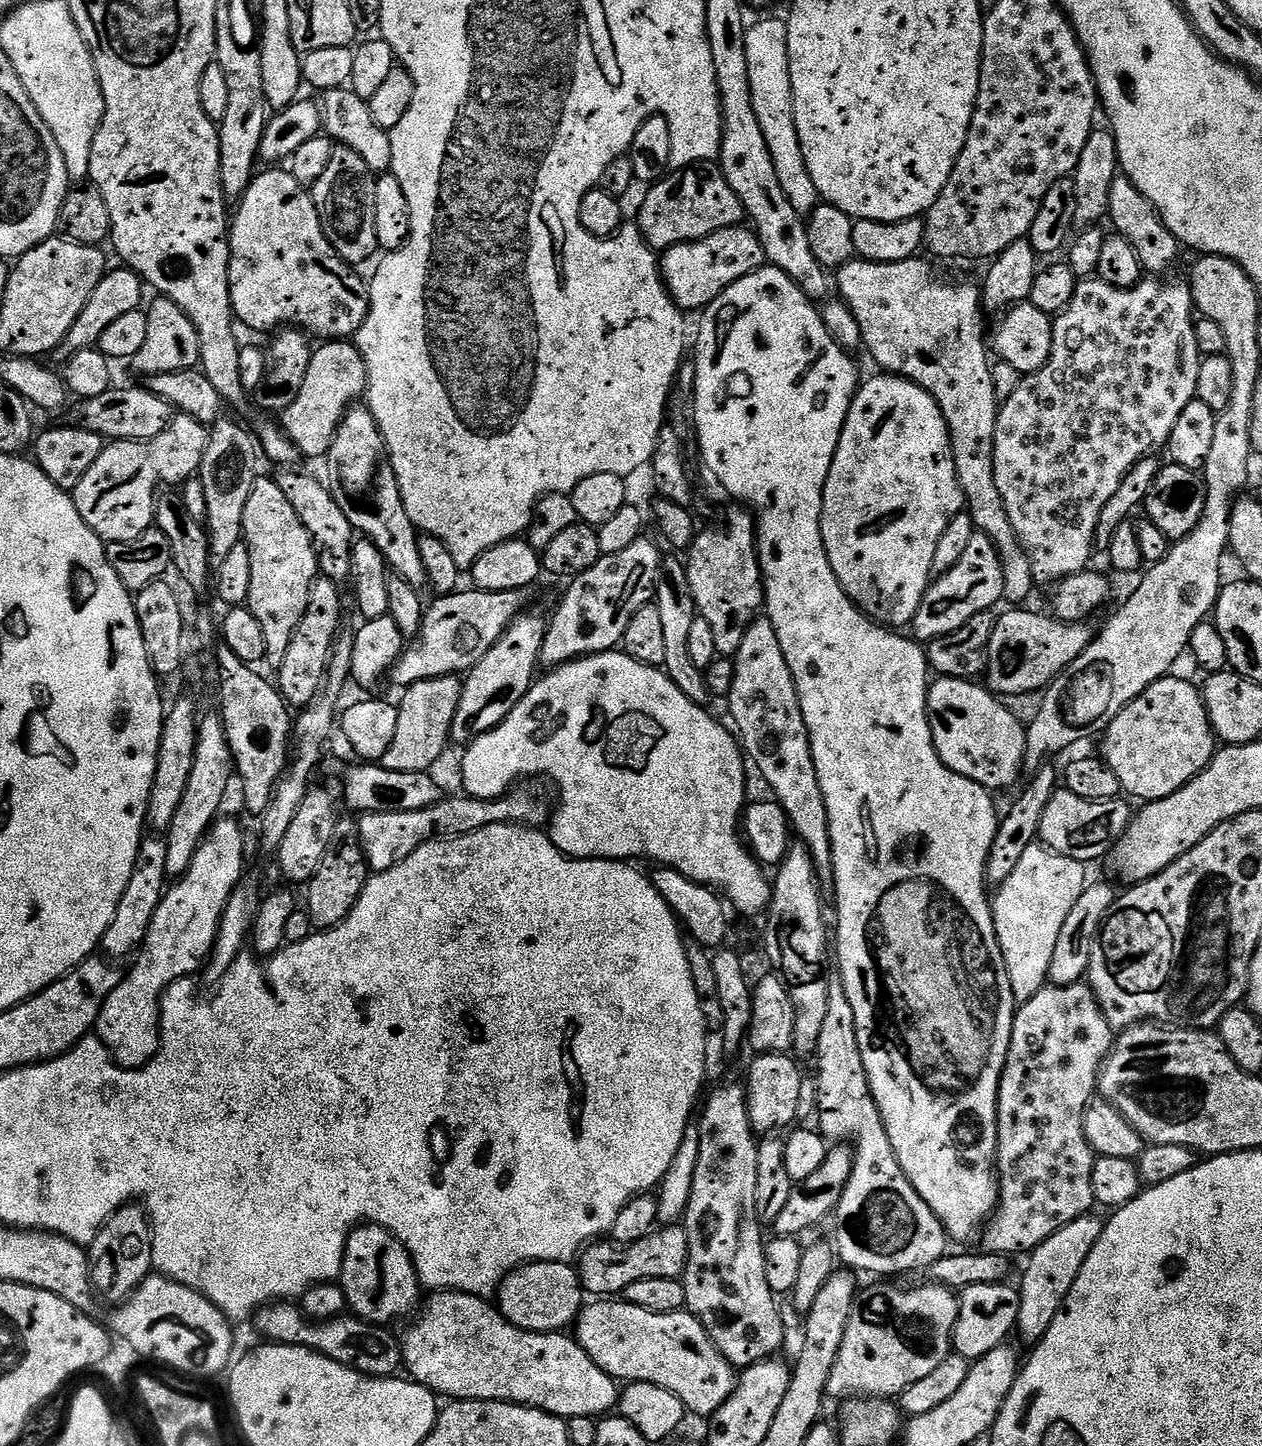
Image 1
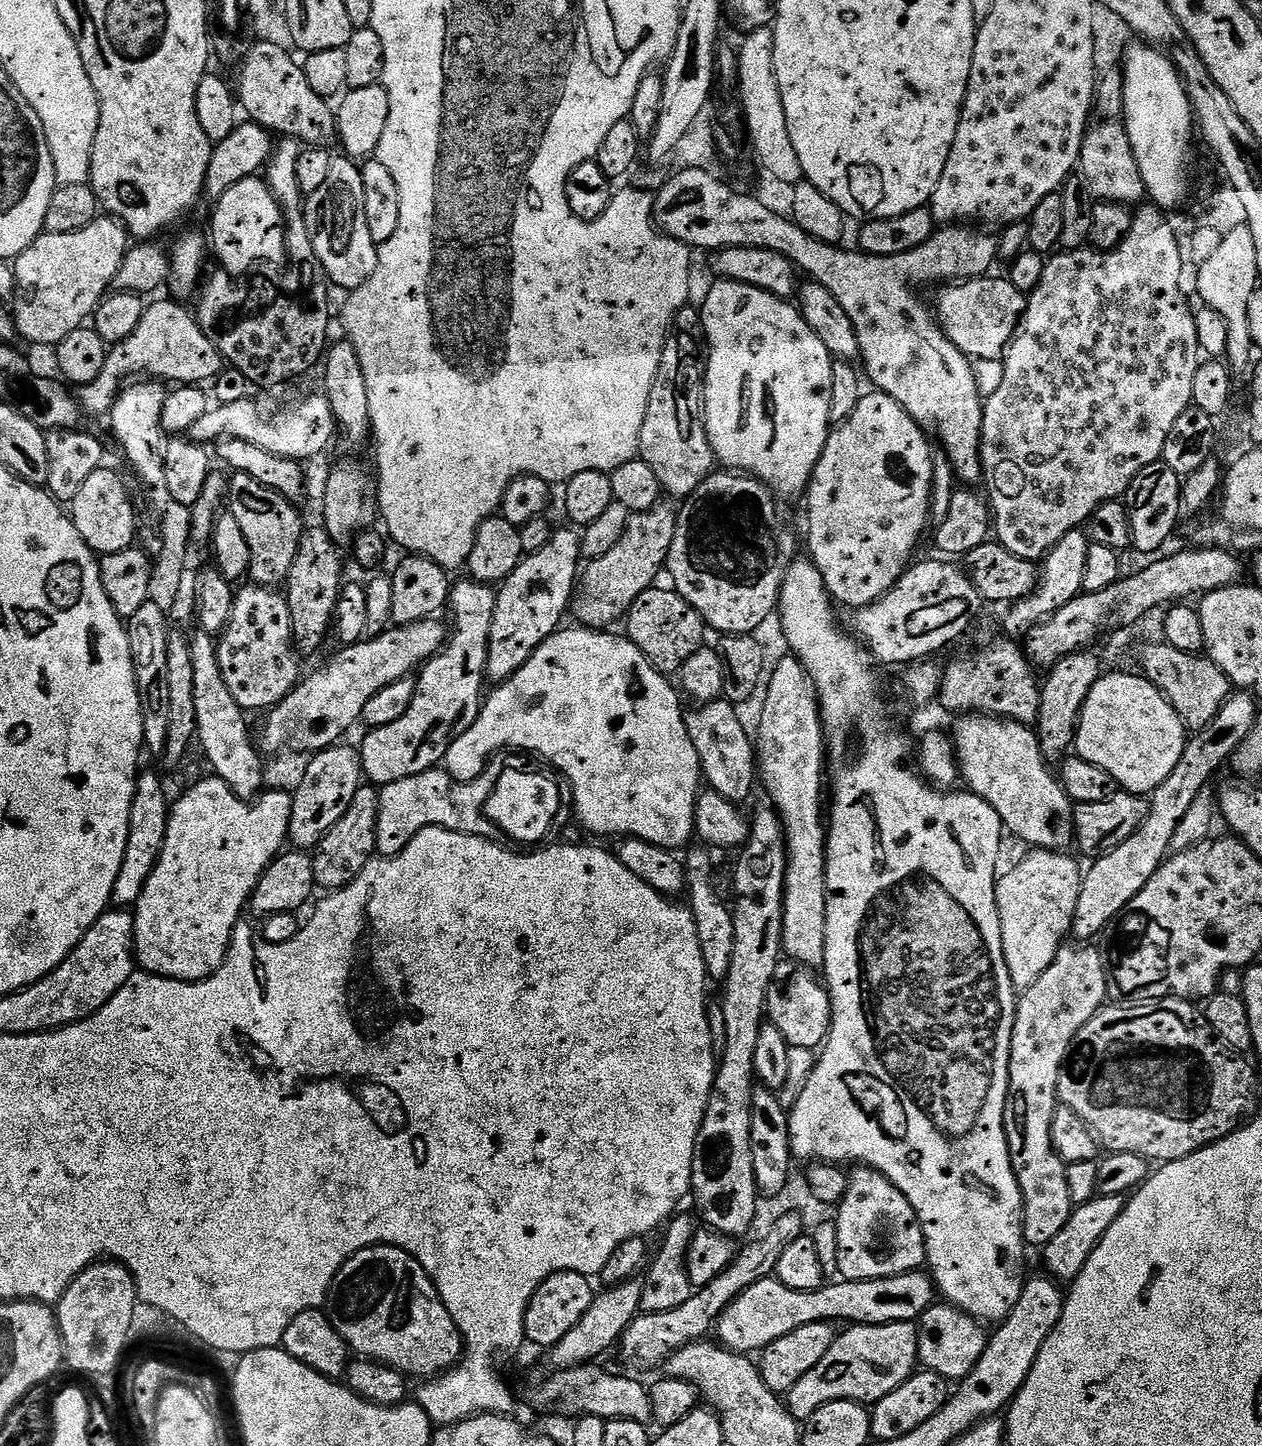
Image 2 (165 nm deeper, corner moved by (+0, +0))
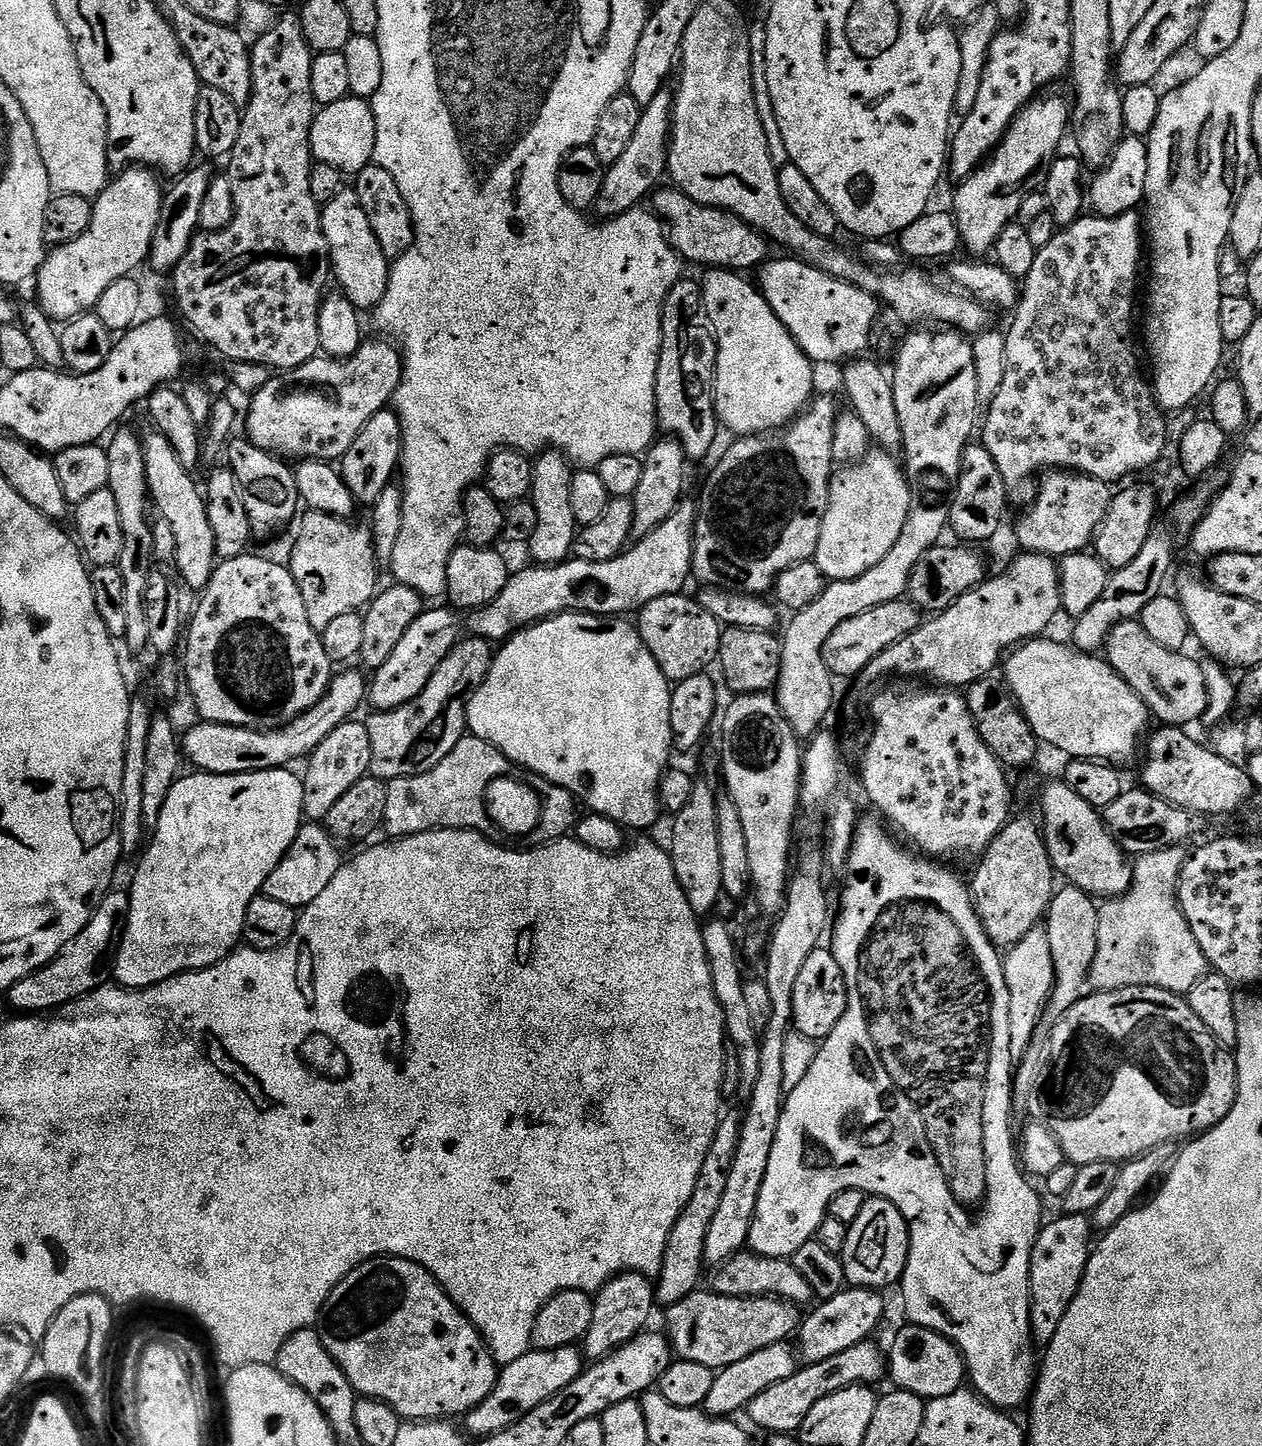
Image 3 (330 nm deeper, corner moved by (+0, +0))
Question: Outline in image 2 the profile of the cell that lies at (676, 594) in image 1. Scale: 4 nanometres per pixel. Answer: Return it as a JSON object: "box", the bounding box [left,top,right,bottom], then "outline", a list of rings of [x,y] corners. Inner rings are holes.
{"box":[684,698,758,805],"outline":[[[721,698],[693,709],[685,715],[684,721],[694,750],[698,750],[700,771],[707,787],[732,804],[743,805],[744,800],[751,798],[752,787],[758,784],[758,761],[753,737],[748,737],[744,720],[736,713],[739,712],[737,705]]]}

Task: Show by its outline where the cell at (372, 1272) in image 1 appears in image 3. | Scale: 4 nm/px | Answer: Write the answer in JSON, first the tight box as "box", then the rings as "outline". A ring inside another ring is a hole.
{"box":[318,1256,498,1421],"outline":[[[373,1256],[372,1259],[359,1264],[354,1270],[350,1270],[350,1274],[346,1274],[346,1278],[342,1278],[342,1282],[338,1282],[338,1286],[325,1302],[324,1309],[320,1311],[318,1331],[322,1338],[322,1346],[326,1346],[326,1350],[330,1350],[330,1358],[334,1358],[334,1362],[338,1362],[338,1366],[342,1366],[346,1378],[350,1378],[352,1389],[361,1397],[369,1400],[381,1400],[383,1404],[389,1404],[405,1421],[463,1417],[474,1406],[481,1404],[492,1393],[496,1385],[498,1365],[488,1348],[488,1343],[480,1337],[477,1328],[464,1317],[459,1306],[446,1295],[444,1287],[420,1264],[410,1262],[406,1258]]]}

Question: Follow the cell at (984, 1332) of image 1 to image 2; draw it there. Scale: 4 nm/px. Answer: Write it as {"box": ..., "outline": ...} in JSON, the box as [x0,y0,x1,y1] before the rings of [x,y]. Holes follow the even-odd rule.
{"box":[918,1302,989,1382],"outline":[[[947,1302],[933,1303],[927,1308],[918,1321],[918,1354],[919,1363],[925,1369],[938,1374],[943,1380],[959,1382],[965,1380],[978,1366],[982,1350],[986,1350],[989,1333],[984,1332],[985,1325],[962,1309]]]}

